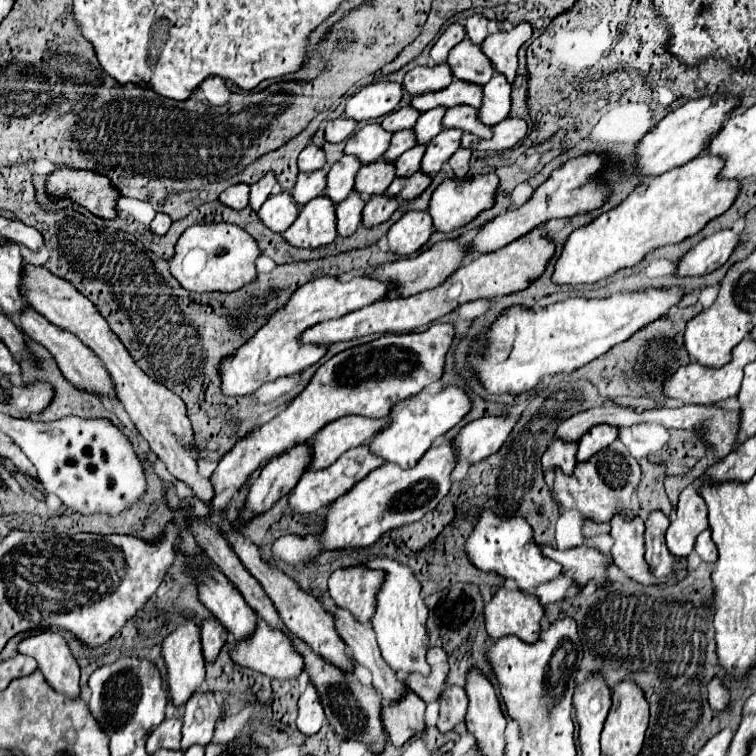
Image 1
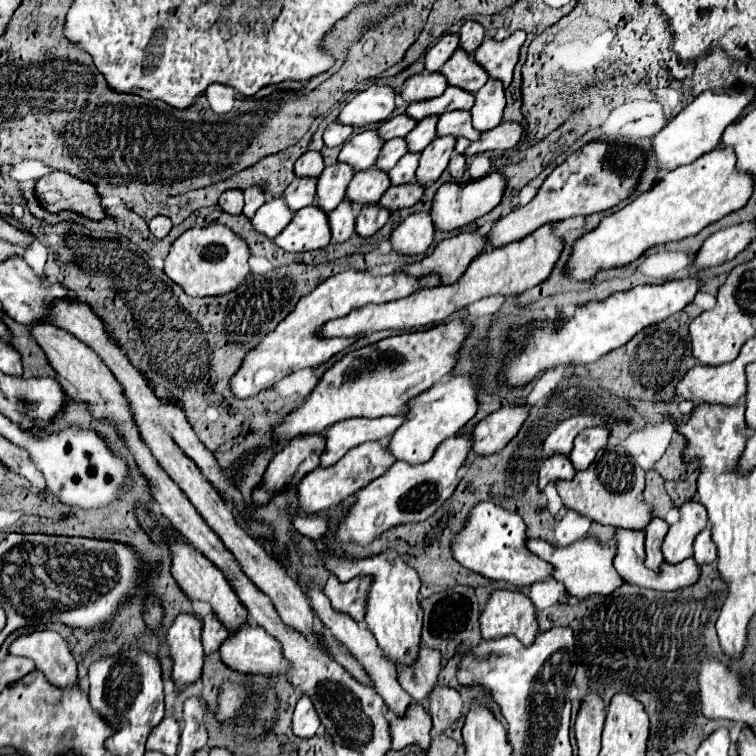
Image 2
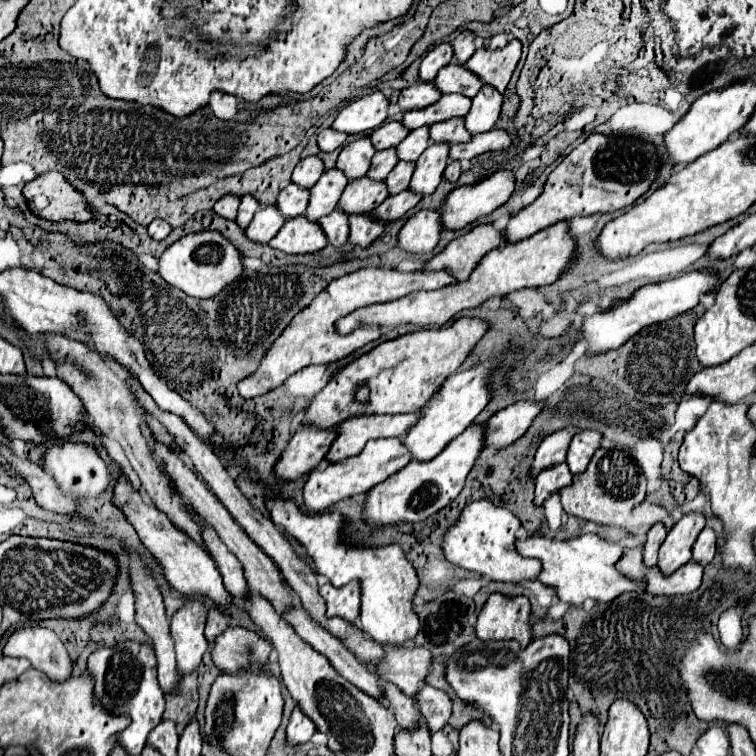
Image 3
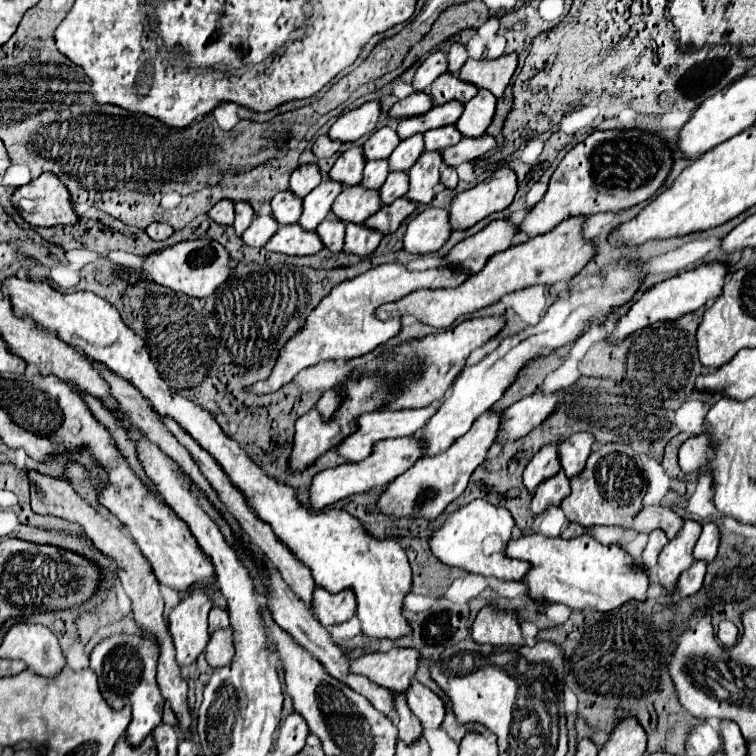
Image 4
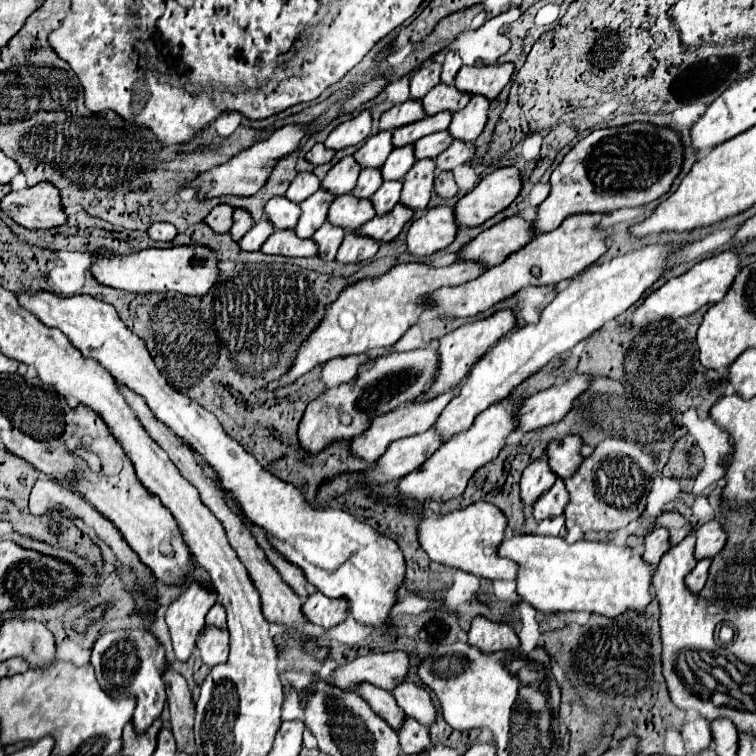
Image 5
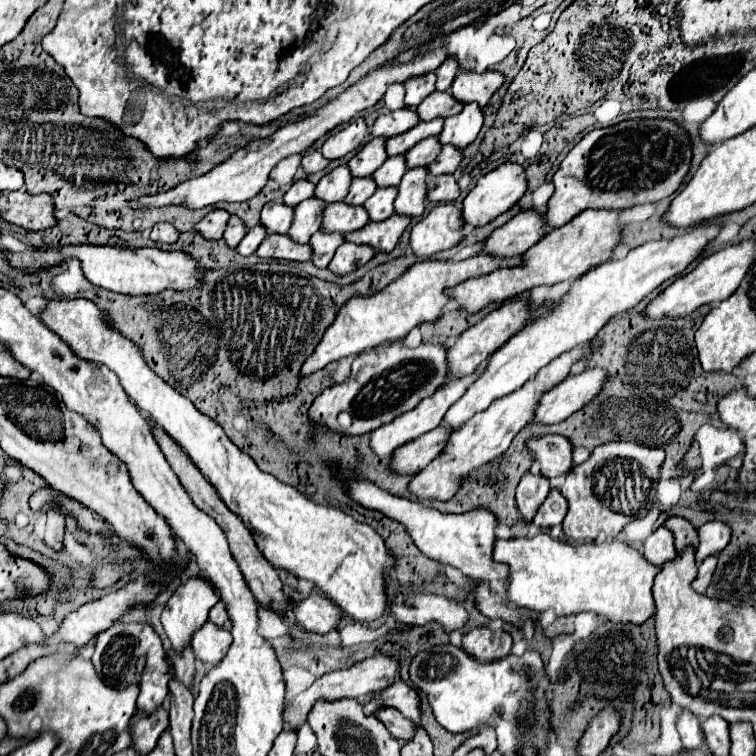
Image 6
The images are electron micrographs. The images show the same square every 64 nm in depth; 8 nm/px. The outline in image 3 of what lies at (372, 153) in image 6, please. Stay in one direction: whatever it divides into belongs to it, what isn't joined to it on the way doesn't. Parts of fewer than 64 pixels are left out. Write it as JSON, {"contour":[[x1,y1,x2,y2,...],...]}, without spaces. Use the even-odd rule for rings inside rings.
{"contour":[[394,120,394,122,384,122,382,126,378,126,370,134,370,138,378,150,384,150,390,146,398,146,400,140,404,140,404,136,408,136,408,132,410,130,400,120]]}

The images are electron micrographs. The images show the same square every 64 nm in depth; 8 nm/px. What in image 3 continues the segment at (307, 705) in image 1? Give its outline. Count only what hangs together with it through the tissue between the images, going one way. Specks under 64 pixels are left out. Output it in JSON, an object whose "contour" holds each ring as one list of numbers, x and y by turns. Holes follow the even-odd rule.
{"contour":[[296,706,294,712,292,712,292,718,290,718,290,724,286,728,288,742,290,744,308,742,314,732,316,732,316,724,312,724,312,720,302,712,302,708]]}

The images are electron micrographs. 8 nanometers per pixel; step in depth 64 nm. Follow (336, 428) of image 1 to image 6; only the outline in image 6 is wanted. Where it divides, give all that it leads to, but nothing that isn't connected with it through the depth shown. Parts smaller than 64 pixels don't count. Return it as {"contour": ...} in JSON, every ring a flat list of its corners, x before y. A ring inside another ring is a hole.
{"contour":[[476,370,476,372,470,374,470,376,464,376,464,380,452,380,452,384,446,384,444,388,436,390,434,396,424,398,416,408,412,408,412,410,408,410,408,412,402,412,402,414,396,416,392,422,382,424,380,428,372,430,372,432,370,432,370,450,372,450,376,456,390,456,392,450,398,448,400,444,404,444,404,442,408,442,408,440,414,440,414,438,418,438,418,436,434,430,434,428,442,422,444,412,454,404,454,400,458,400,458,398,466,392,468,384,472,384,472,380,476,380,478,374,480,374,480,370]]}

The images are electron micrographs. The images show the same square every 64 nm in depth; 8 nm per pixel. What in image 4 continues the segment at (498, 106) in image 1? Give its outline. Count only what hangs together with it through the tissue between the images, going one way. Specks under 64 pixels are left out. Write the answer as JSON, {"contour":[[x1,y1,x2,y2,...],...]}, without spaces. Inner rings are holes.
{"contour":[[484,88,478,90,478,94,466,104,464,114,456,122,456,128,460,128,464,136,472,136,472,138,482,136,494,120,496,100,498,98,490,90,484,90]]}

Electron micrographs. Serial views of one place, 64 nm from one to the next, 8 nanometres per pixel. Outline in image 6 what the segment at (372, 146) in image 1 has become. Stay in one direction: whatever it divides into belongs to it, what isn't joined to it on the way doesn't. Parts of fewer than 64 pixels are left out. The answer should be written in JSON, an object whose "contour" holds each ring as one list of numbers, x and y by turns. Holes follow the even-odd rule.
{"contour":[[348,164,336,166,332,172,328,172,318,184,316,184,316,192,314,196,326,200,326,202,338,202,344,200,344,196,348,194,352,184,352,172]]}

